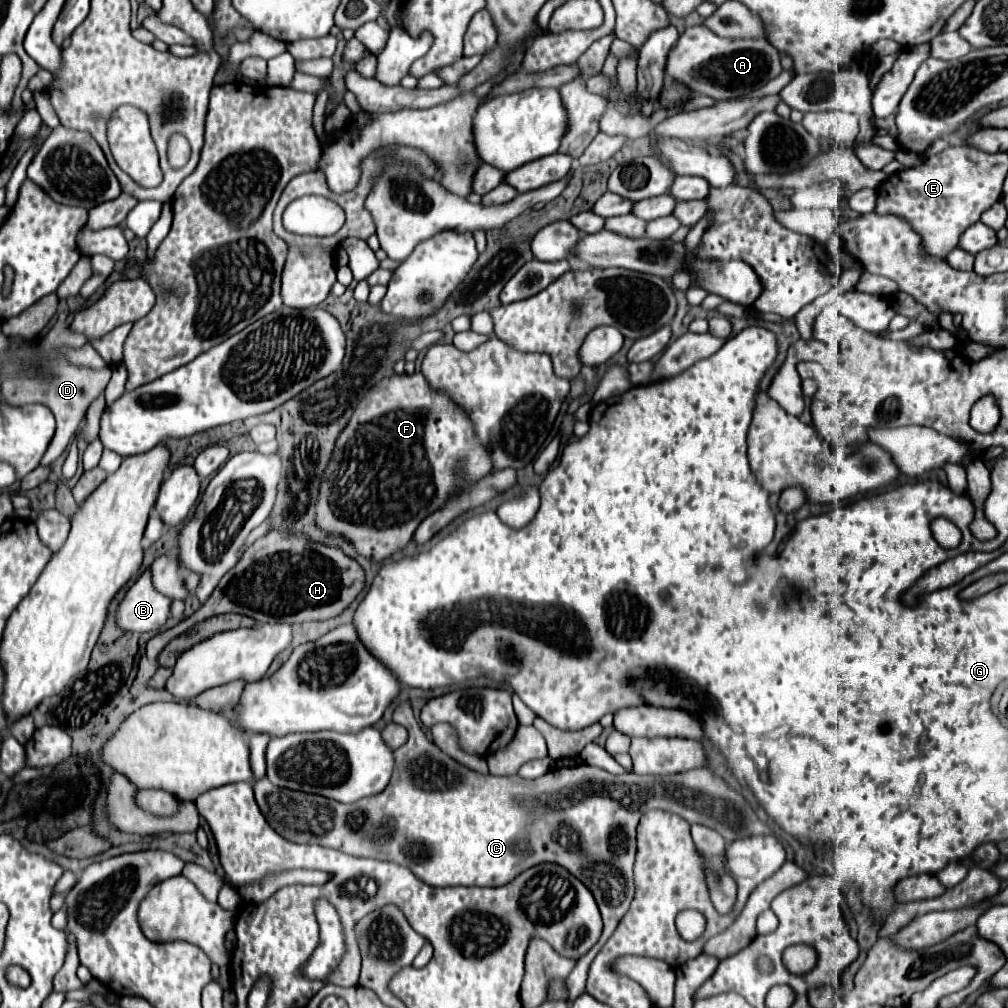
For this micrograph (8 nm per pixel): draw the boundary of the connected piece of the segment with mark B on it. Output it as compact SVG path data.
M147 569L121 601L117 623L125 631L157 631L167 623L169 611L171 599L153 589L151 571Z

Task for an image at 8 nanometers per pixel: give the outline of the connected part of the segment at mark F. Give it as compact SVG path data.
M421 373L393 375L381 379L357 405L349 425L343 429L329 469L325 471L317 501L317 523L321 529L347 537L355 549L371 561L383 561L403 549L413 537L417 525L439 509L457 485L453 467L457 459L467 459L467 479L477 481L493 471L493 459L473 431L473 421L443 391L431 389Z

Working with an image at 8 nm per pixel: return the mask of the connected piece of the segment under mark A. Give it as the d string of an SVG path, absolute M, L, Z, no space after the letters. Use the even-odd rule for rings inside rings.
M695 25L685 29L667 57L665 73L677 81L689 85L695 93L709 95L713 99L733 99L747 91L763 87L783 71L779 51L767 39L725 39Z

